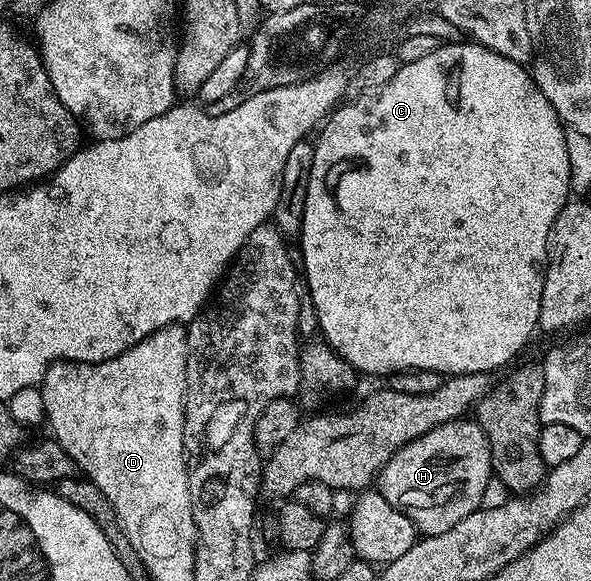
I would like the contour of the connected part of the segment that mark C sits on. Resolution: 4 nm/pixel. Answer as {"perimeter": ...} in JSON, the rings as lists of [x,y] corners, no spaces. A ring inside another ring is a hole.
{"perimeter":[[[460,40],[441,44],[429,56],[421,56],[421,60],[413,60],[400,65],[399,71],[383,87],[374,92],[367,92],[356,102],[348,101],[331,111],[329,117],[322,123],[318,131],[319,139],[314,139],[313,172],[307,174],[307,191],[305,192],[305,212],[303,223],[297,235],[297,245],[304,253],[304,266],[301,271],[302,281],[309,284],[309,292],[313,296],[313,305],[316,308],[319,321],[318,333],[322,341],[335,349],[356,372],[363,374],[399,374],[402,370],[428,370],[431,376],[454,376],[457,374],[491,374],[502,366],[510,367],[516,361],[515,357],[527,346],[527,341],[539,330],[539,317],[541,316],[541,292],[543,291],[543,276],[545,263],[549,253],[551,229],[557,216],[567,207],[572,197],[571,177],[569,176],[569,152],[565,148],[567,130],[557,116],[553,104],[545,100],[545,92],[537,88],[532,71],[522,62],[514,62],[489,48],[480,46],[470,40]]]}

